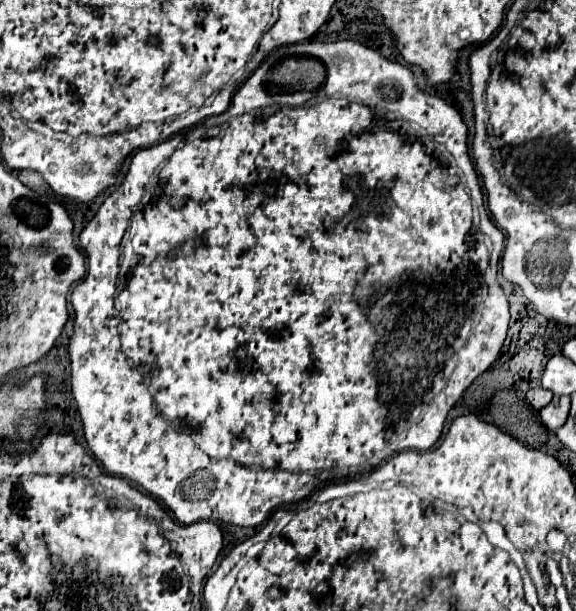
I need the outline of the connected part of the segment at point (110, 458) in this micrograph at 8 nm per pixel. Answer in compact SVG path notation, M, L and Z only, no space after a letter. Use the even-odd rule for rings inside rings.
M301 42L297 46L301 46L301 50L285 48L285 58L266 58L249 76L249 80L235 92L229 110L225 110L223 114L211 116L167 142L135 152L123 182L105 198L97 214L79 236L83 254L87 258L87 274L81 282L77 282L71 294L77 322L73 322L69 356L73 368L71 392L81 414L87 444L109 474L123 476L139 484L153 498L159 498L175 514L175 520L179 524L193 524L197 520L221 520L237 526L261 526L277 508L297 504L299 500L309 496L321 482L321 478L315 474L321 474L323 482L333 480L335 476L353 478L361 472L371 472L383 460L389 460L401 450L431 448L441 436L441 428L451 406L473 384L473 380L495 362L507 336L509 302L499 282L495 280L505 235L497 228L483 202L478 173L475 172L469 153L467 126L459 112L443 98L421 90L417 86L415 72L409 66L385 58L381 52L361 42ZM283 82L285 106L270 106L274 100L268 95L265 84L269 86L269 90L273 90L273 94L277 94L279 100L281 94L277 90ZM441 244L447 246L447 252L429 252L439 250ZM287 470L313 470L313 474L289 474Z

